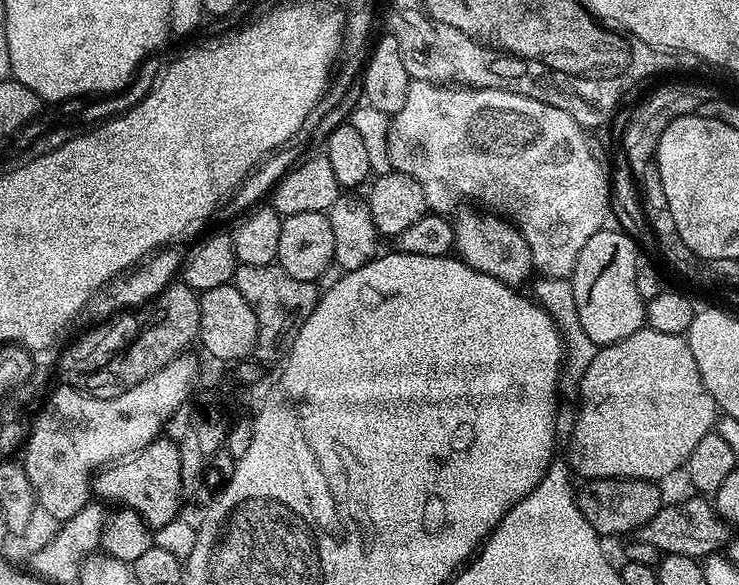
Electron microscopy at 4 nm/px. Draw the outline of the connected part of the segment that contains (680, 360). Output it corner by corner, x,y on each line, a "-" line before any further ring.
647,326
639,328
634,334
630,334
630,338
622,338
622,342
603,345
596,352
594,362
590,362
590,370
586,370
580,383
579,404
580,409
576,412
576,425
572,428
572,445
568,448
569,461
567,460
567,463
575,475
577,472
580,478
589,480
623,478
626,480
663,481
663,476
668,476
671,472
678,471
679,468
681,471
687,465
690,454
694,454
694,446
698,446
698,442
702,442
702,438
706,438
706,434
713,431
718,419
718,409
704,388
702,378
698,374
698,362
694,362
694,354
690,354
687,339
684,336
675,336
674,334
662,334

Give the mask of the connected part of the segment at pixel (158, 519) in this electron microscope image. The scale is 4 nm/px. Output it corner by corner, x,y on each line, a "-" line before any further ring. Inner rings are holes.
172,438
153,440
139,454
101,471
94,488
108,499
118,500
119,505
134,509
149,528
155,530
166,526
181,515
180,495
185,491
180,477
179,443

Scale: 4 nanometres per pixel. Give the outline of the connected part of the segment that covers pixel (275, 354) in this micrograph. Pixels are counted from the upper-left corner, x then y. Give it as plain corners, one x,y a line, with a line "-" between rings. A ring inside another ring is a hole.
275,262
266,266
237,263
234,283
242,298
250,302
250,310
254,310
254,318
258,322
255,359
260,362
276,359
279,361
291,348
306,318
310,318
317,300
322,295
321,289
316,289
317,285
313,281
286,274
286,270
282,270

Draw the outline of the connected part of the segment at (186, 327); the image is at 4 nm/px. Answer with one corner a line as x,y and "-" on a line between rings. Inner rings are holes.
171,282
165,286
158,296
158,303
164,311
164,317
156,320
148,329
146,327
139,333
132,344
124,348
122,354
113,356
108,364
104,364
95,372
89,372
82,380
82,390
90,398
118,398
118,394
126,394
138,382
150,378
162,366
185,353
191,344
197,343
200,335
200,297
189,284

